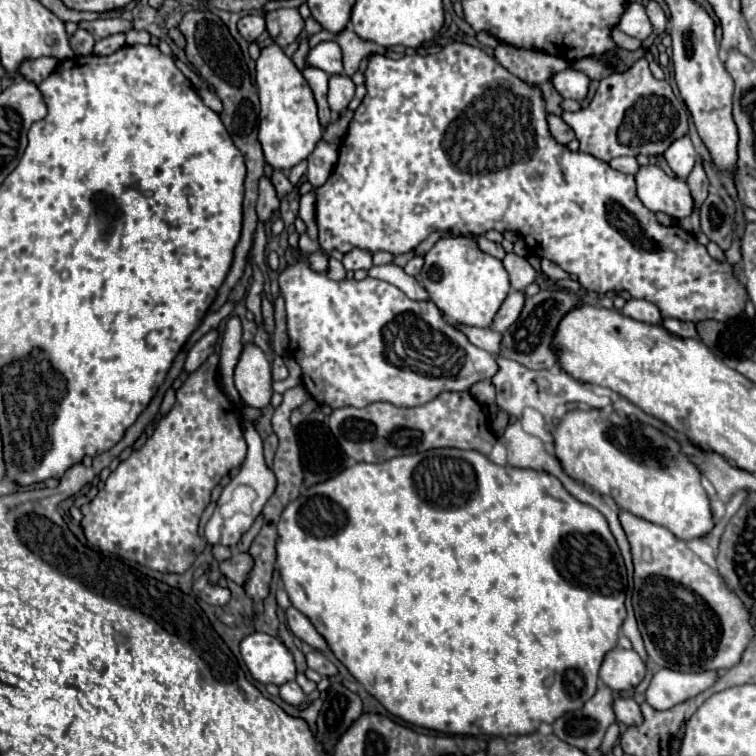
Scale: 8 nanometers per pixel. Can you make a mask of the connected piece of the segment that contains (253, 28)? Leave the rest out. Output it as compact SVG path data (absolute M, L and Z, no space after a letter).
M246 15L238 21L238 31L246 41L256 41L260 33L266 29L266 21L262 15Z

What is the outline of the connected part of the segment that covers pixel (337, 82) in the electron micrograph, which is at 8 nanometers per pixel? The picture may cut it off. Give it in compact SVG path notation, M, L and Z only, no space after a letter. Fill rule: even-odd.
M332 75L330 77L330 89L328 89L328 105L332 113L340 113L348 107L348 103L354 97L354 83L348 75Z

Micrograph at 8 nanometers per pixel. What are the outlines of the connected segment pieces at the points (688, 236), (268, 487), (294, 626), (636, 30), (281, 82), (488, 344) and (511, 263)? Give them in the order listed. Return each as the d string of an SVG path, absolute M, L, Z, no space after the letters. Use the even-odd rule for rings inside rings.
M450 41L440 51L430 53L430 55L406 55L400 59L390 59L382 53L374 53L368 59L366 89L368 93L362 105L354 111L354 117L348 125L348 133L340 145L340 157L332 175L322 187L314 189L316 223L318 223L318 233L320 233L318 241L326 253L334 249L340 253L350 253L352 249L368 249L370 253L388 251L392 255L398 255L398 253L408 253L414 247L418 247L434 231L450 231L454 235L474 235L474 237L480 237L490 229L500 231L500 233L514 231L522 235L532 255L546 257L554 261L556 265L560 265L570 275L578 275L580 285L588 291L606 293L610 289L624 289L634 299L644 299L644 301L658 305L664 317L674 317L674 319L692 321L692 323L698 323L704 319L728 321L744 311L744 305L748 299L746 287L732 275L732 267L728 263L714 261L708 255L706 247L700 245L696 237L692 233L686 233L682 227L660 225L654 213L646 209L642 201L636 197L634 175L616 171L606 161L600 161L598 157L592 157L590 153L570 151L566 145L560 145L548 129L546 103L544 103L540 87L530 85L518 79L516 75L512 75L510 71L506 71L494 57L484 53L480 47L472 47L462 41Z
M244 419L244 439L248 443L248 455L246 455L238 475L228 483L228 487L224 487L222 495L230 495L232 489L238 485L250 485L258 493L258 499L254 501L254 507L252 507L252 511L254 511L252 519L256 519L262 513L262 507L266 505L266 501L276 491L276 475L264 461L262 439L250 419Z
M288 607L286 609L286 619L288 619L288 627L290 631L302 639L304 643L308 643L310 647L318 649L318 651L326 651L328 643L324 641L324 637L314 629L314 625L308 621L306 615L302 615L296 607Z
M630 3L626 13L622 15L622 21L620 21L618 29L624 31L630 37L636 37L636 39L644 41L652 33L652 25L648 21L646 9L640 3Z
M276 43L264 47L256 61L256 87L262 107L258 139L262 143L264 157L274 169L290 171L294 165L304 161L322 139L314 93L294 61Z
M462 323L456 325L456 327L468 337L468 341L472 345L476 345L476 347L492 353L492 355L498 353L498 343L502 339L500 333L496 333L492 329L482 329L482 327L468 327L468 325L462 325Z
M508 253L502 263L504 263L504 267L506 267L508 275L510 275L510 285L516 291L522 291L526 285L530 285L530 283L534 283L538 279L538 271L520 255Z

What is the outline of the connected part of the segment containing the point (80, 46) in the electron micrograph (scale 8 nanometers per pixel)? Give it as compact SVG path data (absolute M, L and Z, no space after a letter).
M78 29L78 31L74 33L74 37L70 39L72 51L74 51L76 55L92 55L94 43L96 43L94 35L88 33L88 31L84 31L84 29Z

